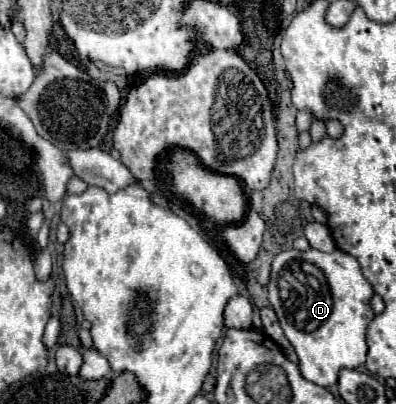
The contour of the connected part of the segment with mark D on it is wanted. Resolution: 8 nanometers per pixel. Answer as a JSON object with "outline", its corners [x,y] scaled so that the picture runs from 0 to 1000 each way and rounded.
{"outline":[[[717,619],[692,634],[682,698],[677,698],[677,743],[707,792],[707,807],[742,856],[753,876],[753,911],[763,931],[803,955],[833,955],[854,946],[854,926],[864,911],[894,916],[924,896],[924,807],[944,787],[944,772],[934,762],[934,743],[944,733],[939,708],[924,698],[924,688],[909,673],[909,658],[894,634],[843,619],[843,624],[808,624],[808,619]]]}

